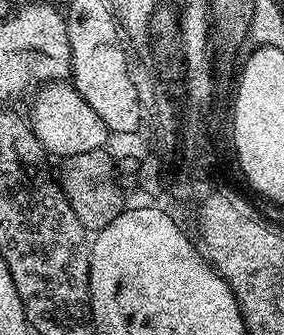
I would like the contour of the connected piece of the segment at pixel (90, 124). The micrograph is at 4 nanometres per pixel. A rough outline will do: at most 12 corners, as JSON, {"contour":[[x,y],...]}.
{"contour":[[70,81],[38,88],[31,129],[60,159],[109,131]]}

